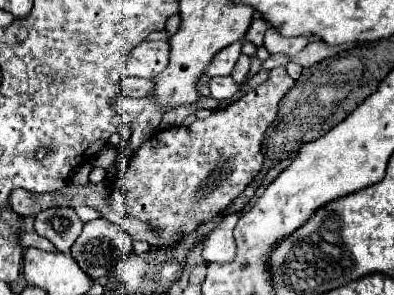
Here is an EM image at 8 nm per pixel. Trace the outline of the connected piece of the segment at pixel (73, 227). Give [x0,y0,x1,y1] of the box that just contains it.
[35,208,83,252]

